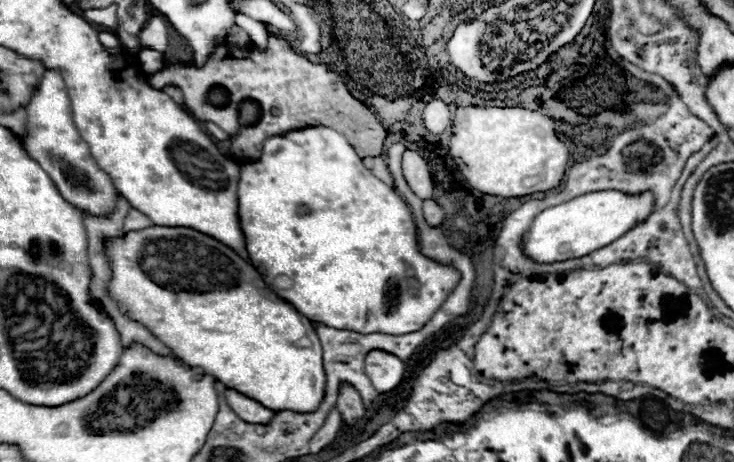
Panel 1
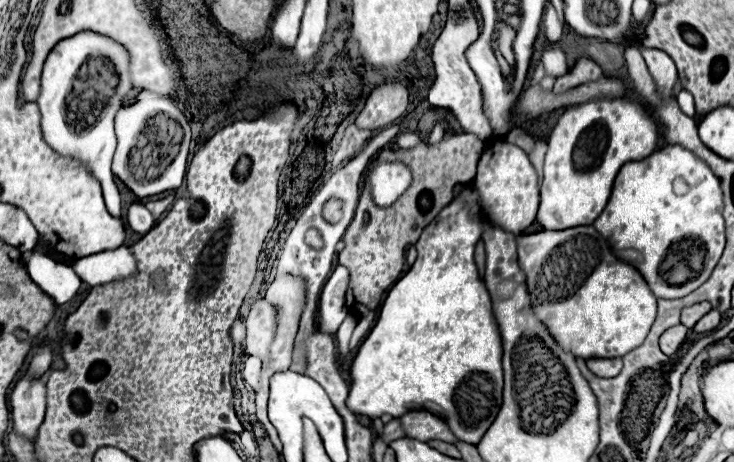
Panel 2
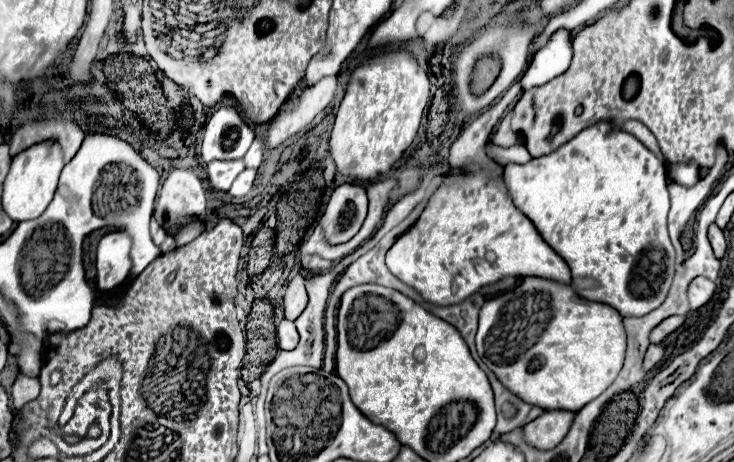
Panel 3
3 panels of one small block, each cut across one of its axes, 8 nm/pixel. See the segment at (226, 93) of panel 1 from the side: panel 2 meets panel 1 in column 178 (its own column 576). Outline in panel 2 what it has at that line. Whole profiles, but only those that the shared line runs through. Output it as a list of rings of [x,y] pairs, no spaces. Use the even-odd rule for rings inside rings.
[[[580,58],[566,76],[556,78],[554,94],[564,94],[564,92],[568,92],[572,88],[578,88],[578,86],[586,84],[586,82],[596,82],[602,76],[604,76],[604,72],[602,72],[602,68],[594,60]]]

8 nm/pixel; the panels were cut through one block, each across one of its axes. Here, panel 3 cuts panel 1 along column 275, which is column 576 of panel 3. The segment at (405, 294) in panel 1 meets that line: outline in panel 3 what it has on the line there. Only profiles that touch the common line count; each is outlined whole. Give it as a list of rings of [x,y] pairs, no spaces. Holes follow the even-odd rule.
[[[598,122],[586,130],[582,130],[576,138],[572,138],[570,142],[566,142],[562,148],[558,148],[556,152],[548,154],[548,156],[540,156],[540,158],[532,158],[530,162],[526,164],[510,164],[506,166],[504,170],[504,184],[508,188],[508,194],[514,202],[514,206],[518,210],[522,210],[532,222],[534,226],[540,230],[542,238],[568,262],[570,270],[572,270],[572,288],[586,300],[594,300],[594,302],[606,302],[610,304],[612,308],[616,308],[624,318],[630,318],[630,316],[646,316],[650,314],[652,310],[656,310],[668,296],[670,292],[670,286],[672,286],[672,278],[674,278],[674,246],[670,242],[670,236],[668,236],[668,210],[670,210],[670,198],[668,198],[668,190],[666,190],[666,166],[650,152],[646,150],[632,134],[628,132],[620,132],[620,130],[610,130],[612,126],[606,124],[606,122]],[[642,262],[642,278],[650,282],[650,296],[648,298],[636,298],[632,292],[630,292],[630,280],[634,278],[634,268]]]

